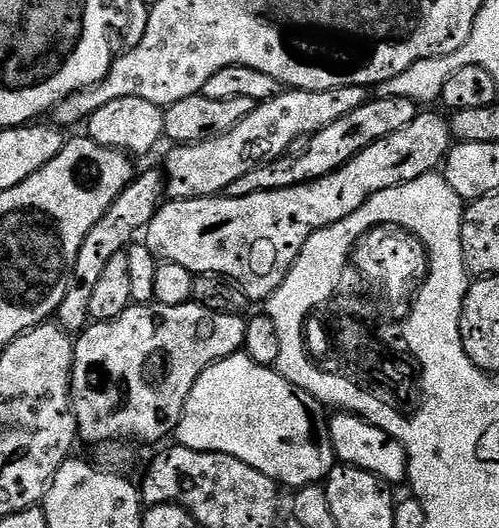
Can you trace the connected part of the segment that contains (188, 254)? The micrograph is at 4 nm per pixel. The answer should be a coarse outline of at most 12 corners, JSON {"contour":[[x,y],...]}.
{"contour":[[420,112],[324,178],[164,201],[156,259],[262,303],[309,236],[438,171],[450,121]]}

